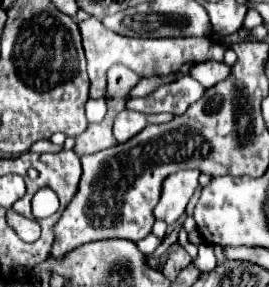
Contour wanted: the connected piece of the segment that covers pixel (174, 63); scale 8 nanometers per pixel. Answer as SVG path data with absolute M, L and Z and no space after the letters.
M91 16L89 20L79 24L83 36L83 48L87 56L87 72L91 80L89 98L103 98L107 86L107 70L113 64L123 64L131 68L135 74L143 76L157 76L157 74L171 74L185 62L205 62L205 60L223 60L225 46L213 42L209 38L127 38L111 32L101 24L99 18Z

